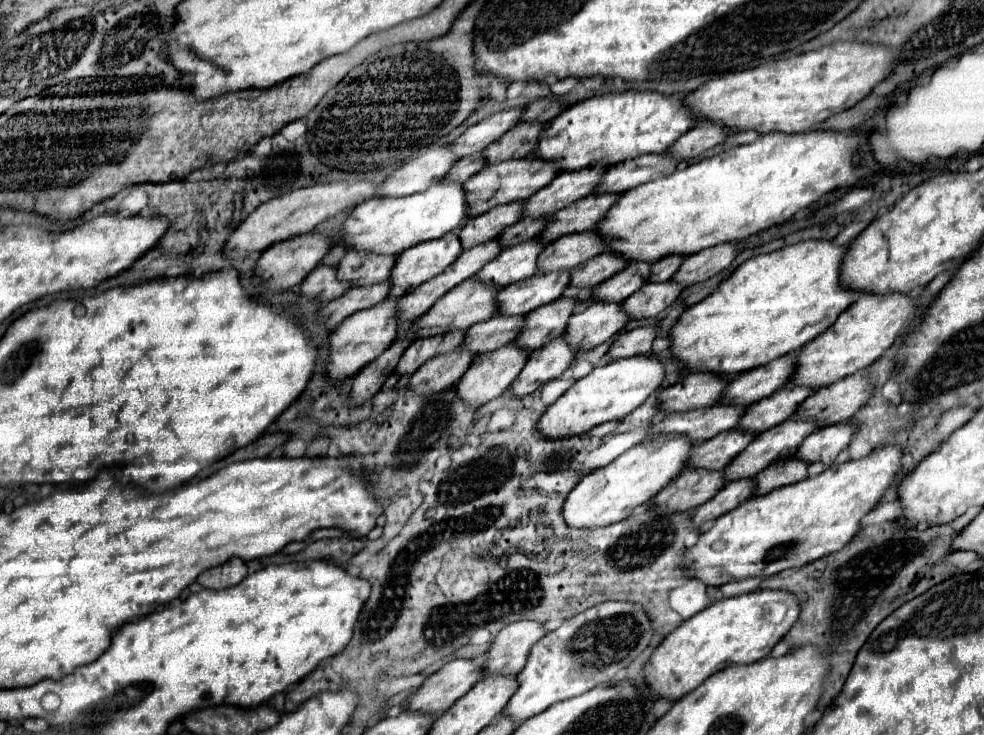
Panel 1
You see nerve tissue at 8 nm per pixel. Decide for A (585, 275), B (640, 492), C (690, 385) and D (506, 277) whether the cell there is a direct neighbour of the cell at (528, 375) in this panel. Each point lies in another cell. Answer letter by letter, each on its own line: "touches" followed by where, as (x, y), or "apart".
A: apart
B: apart
C: apart
D: apart

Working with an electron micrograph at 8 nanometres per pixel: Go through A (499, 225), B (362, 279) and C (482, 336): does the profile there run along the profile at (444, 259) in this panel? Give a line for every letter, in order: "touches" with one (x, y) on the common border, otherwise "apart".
A: touches (460, 241)
B: touches (392, 267)
C: apart

